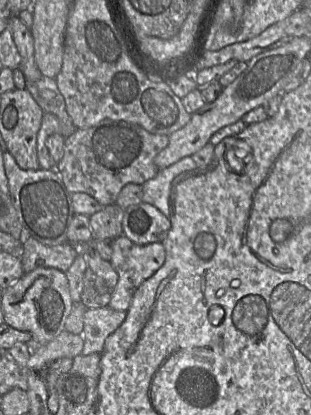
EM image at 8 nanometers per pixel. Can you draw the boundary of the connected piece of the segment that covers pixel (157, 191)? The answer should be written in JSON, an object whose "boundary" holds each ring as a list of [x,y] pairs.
{"boundary":[[[187,156],[176,163],[159,170],[157,175],[144,182],[142,186],[142,202],[157,207],[169,218],[169,196],[173,179],[180,173],[193,170],[198,166],[191,156]]]}

